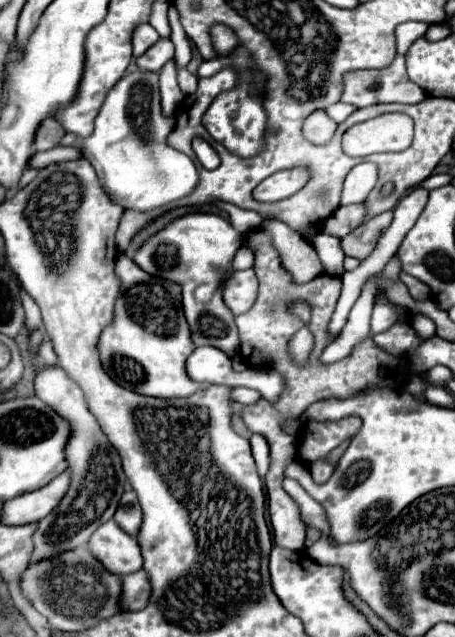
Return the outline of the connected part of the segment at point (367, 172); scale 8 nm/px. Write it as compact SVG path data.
M359 163L355 165L343 185L343 195L341 195L341 207L353 205L353 203L363 203L369 191L375 187L373 181L373 163Z

